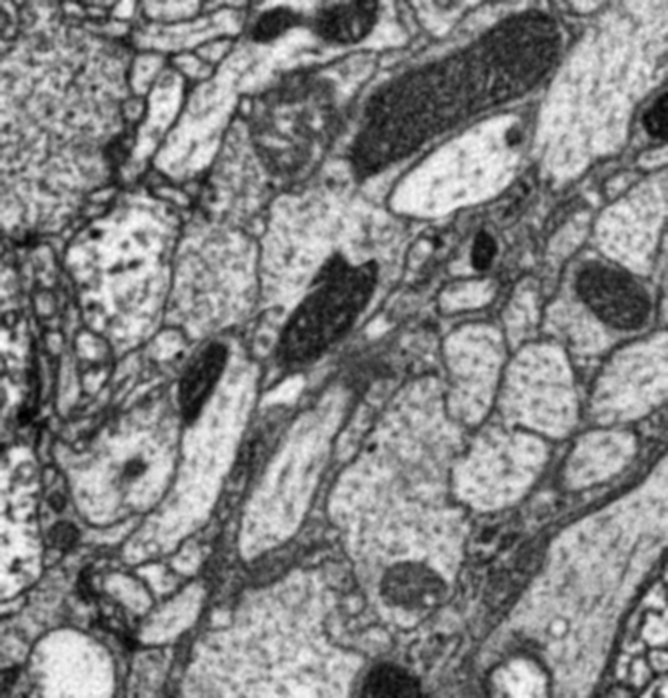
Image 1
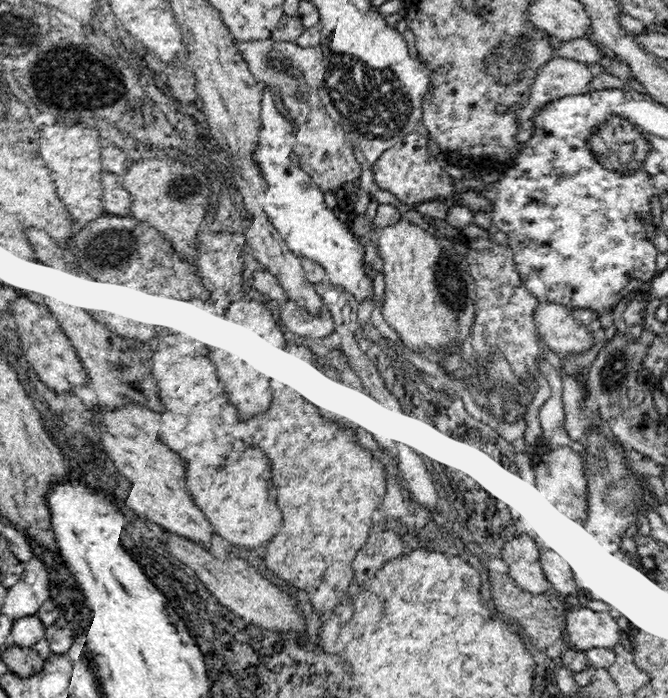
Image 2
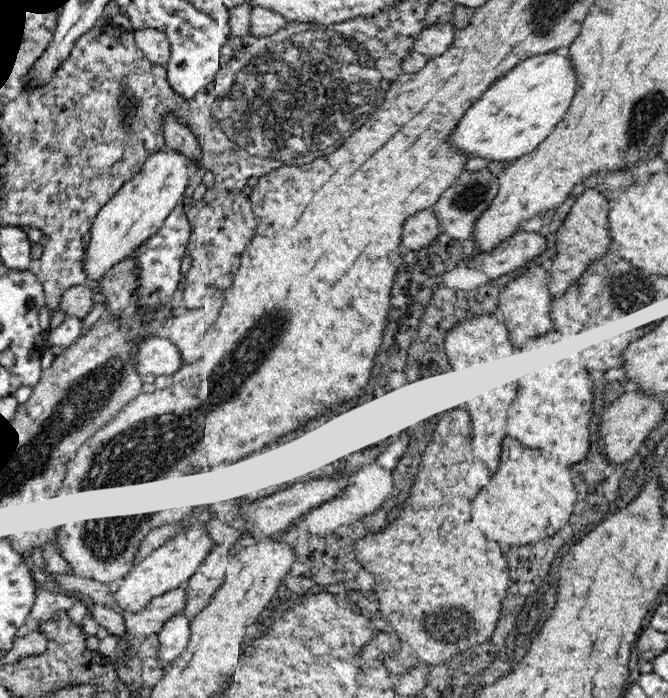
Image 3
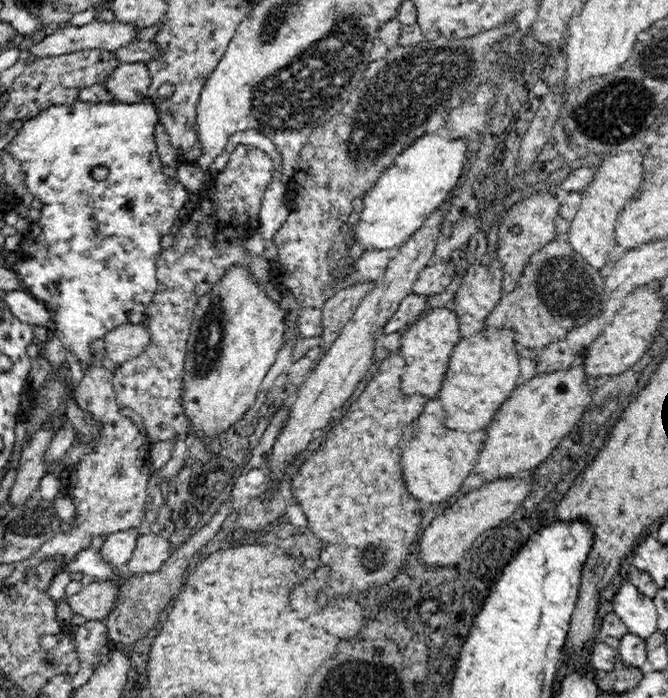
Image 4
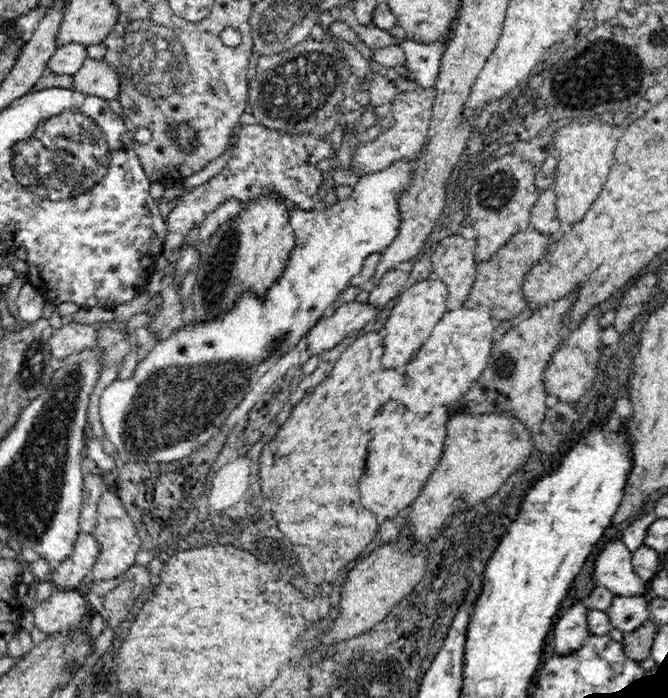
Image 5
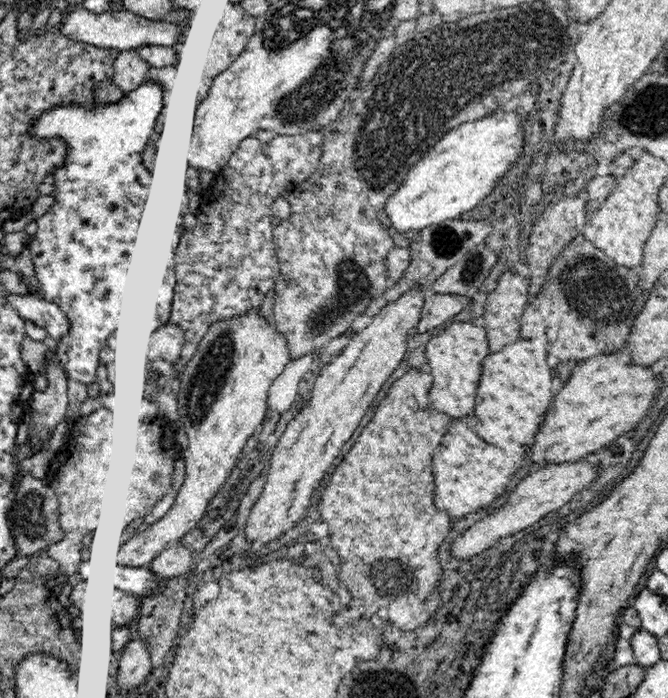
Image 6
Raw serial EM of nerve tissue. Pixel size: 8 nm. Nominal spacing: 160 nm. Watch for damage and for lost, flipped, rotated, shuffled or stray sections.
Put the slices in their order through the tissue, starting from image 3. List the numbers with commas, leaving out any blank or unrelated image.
3, 1, 6, 4, 2, 5

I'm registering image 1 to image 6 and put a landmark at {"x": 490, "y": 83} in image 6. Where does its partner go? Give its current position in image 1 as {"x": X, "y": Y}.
{"x": 471, "y": 102}

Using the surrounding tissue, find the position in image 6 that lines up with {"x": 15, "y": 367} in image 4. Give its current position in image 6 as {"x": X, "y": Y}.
{"x": 6, "y": 364}

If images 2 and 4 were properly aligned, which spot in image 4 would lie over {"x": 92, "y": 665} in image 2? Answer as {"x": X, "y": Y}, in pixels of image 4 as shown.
{"x": 561, "y": 648}

